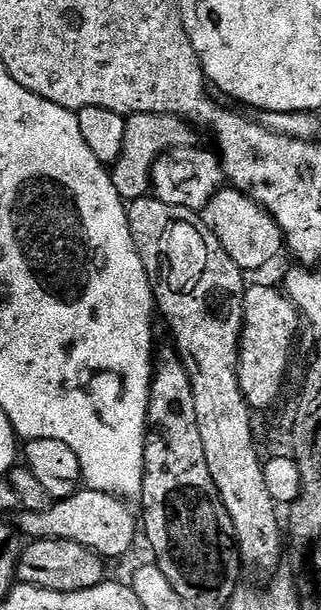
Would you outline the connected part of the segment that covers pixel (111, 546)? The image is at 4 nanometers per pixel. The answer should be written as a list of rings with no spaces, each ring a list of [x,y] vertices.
[[[81,489],[67,499],[52,502],[51,507],[44,511],[20,510],[17,515],[17,530],[28,540],[77,541],[77,545],[85,545],[85,549],[96,551],[104,561],[112,561],[129,553],[137,540],[137,515],[127,507],[130,506],[118,495]]]

